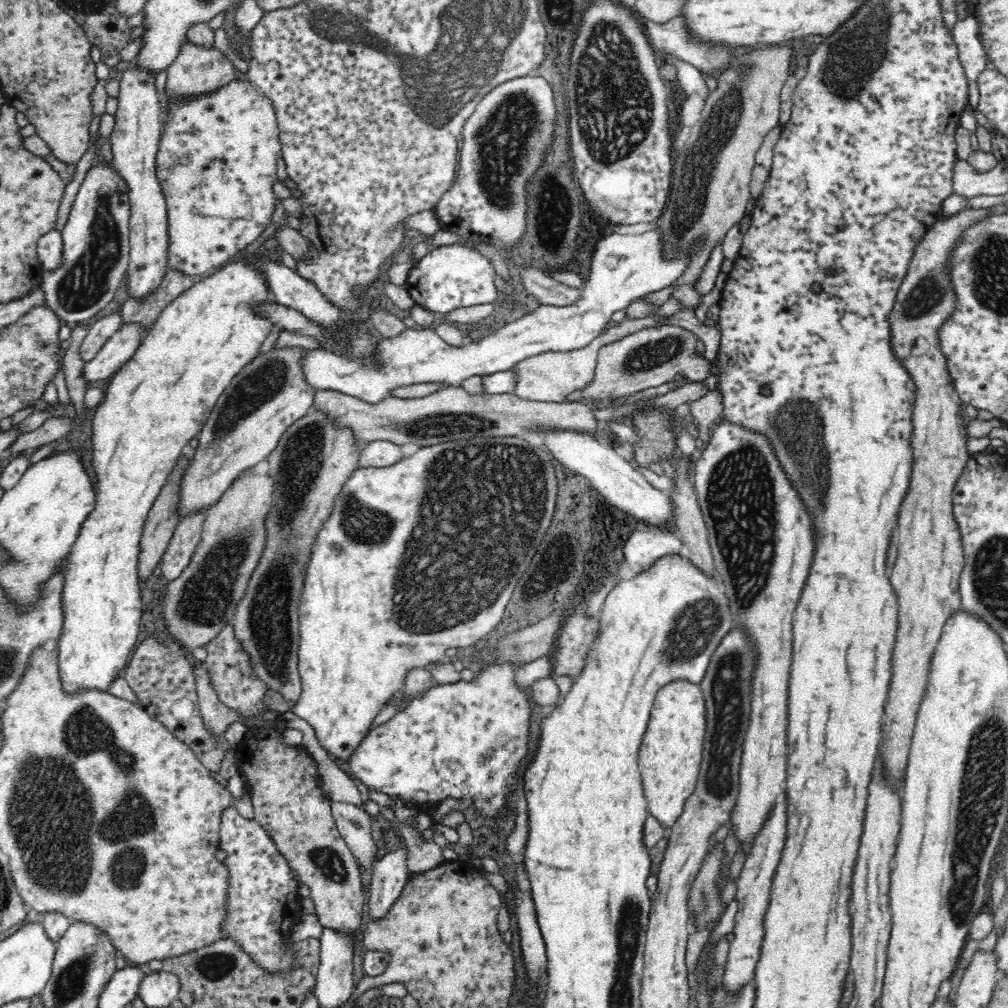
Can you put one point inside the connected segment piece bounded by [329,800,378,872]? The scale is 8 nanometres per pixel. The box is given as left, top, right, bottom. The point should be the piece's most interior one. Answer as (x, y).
(353, 823)

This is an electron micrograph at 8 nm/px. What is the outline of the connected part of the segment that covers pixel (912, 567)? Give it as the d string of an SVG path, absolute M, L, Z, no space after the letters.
M965 209L957 216L943 221L935 220L932 228L926 232L915 248L910 264L906 268L906 276L900 282L896 301L891 314L887 316L890 326L890 345L895 358L902 363L908 375L914 381L914 410L912 410L912 472L908 490L900 502L898 519L898 552L895 566L892 568L889 581L896 593L898 604L898 624L895 647L892 657L892 678L887 692L888 701L882 724L883 738L879 748L877 762L880 764L885 778L889 780L891 788L901 795L906 776L906 766L909 757L913 730L917 712L924 698L928 684L931 658L940 640L943 626L947 620L961 610L961 594L959 593L960 572L964 567L964 553L962 552L962 535L952 515L952 490L954 484L971 454L966 450L967 431L962 422L962 407L956 392L954 381L948 373L946 358L940 351L937 329L952 315L955 309L955 291L948 275L948 254L950 248L956 244L958 236L964 228L972 226L974 222L990 216L990 210Z

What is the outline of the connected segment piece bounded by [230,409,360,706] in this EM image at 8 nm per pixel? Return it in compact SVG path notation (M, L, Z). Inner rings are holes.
M310 410L282 435L277 447L266 457L269 462L269 475L275 480L273 505L266 521L266 546L262 560L250 577L245 595L238 602L230 622L234 636L240 641L242 651L248 654L254 677L264 681L268 689L279 692L289 706L296 704L302 694L299 673L299 622L298 606L304 586L306 565L312 552L312 542L322 526L322 522L332 512L334 498L337 498L342 484L357 469L359 464L359 446L354 443L354 433L350 429L333 428L324 413Z

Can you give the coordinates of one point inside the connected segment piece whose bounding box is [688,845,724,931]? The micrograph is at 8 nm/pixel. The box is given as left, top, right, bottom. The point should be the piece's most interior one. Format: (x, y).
(704, 899)

